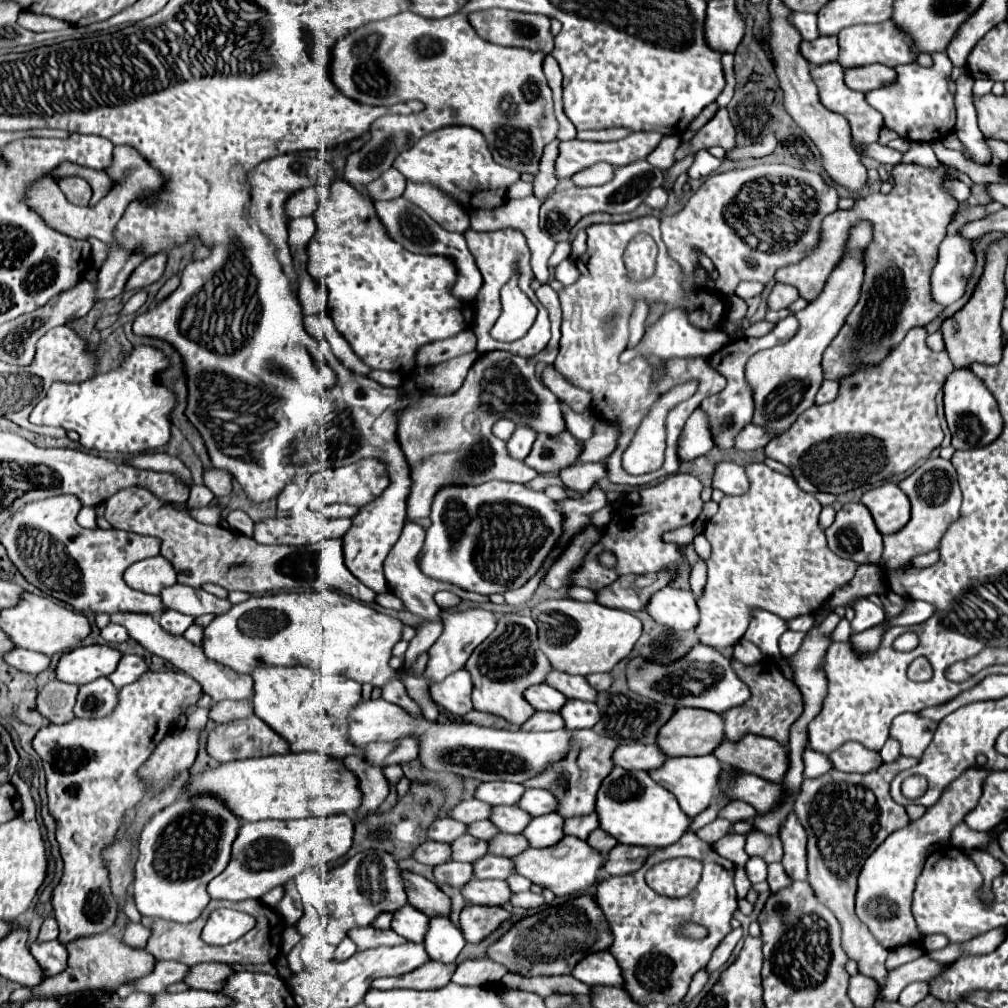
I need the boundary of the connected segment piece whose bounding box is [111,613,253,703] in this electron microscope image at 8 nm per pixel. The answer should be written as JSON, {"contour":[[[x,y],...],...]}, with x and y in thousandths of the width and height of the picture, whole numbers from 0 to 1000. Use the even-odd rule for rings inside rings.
{"contour":[[[112,608],[110,610],[110,616],[122,620],[128,626],[128,632],[134,634],[138,640],[142,640],[146,646],[150,646],[150,648],[166,654],[176,664],[184,666],[193,676],[197,676],[199,682],[201,682],[201,686],[205,689],[209,689],[209,693],[213,697],[223,695],[223,693],[241,695],[241,693],[249,693],[251,691],[251,674],[247,670],[235,668],[235,666],[231,666],[231,664],[227,664],[223,660],[215,660],[213,656],[207,656],[205,652],[201,652],[201,646],[199,646],[197,640],[188,638],[182,630],[166,628],[152,610],[148,610],[148,608]]]}

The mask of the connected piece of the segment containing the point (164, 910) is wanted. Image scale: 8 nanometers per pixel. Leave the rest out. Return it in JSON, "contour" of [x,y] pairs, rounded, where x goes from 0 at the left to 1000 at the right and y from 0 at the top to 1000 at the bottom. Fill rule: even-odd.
{"contour":[[[213,789],[182,791],[170,797],[168,801],[160,803],[158,807],[154,807],[140,824],[138,850],[134,856],[132,890],[136,888],[138,906],[148,908],[148,910],[172,912],[176,916],[193,914],[209,894],[205,886],[207,874],[215,870],[227,856],[229,838],[235,832],[237,820],[239,820],[239,813],[233,807],[229,807],[229,803]]]}

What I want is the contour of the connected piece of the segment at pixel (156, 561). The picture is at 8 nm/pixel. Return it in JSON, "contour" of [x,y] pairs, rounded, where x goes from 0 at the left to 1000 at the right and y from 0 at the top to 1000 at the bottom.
{"contour":[[[156,551],[156,553],[148,553],[132,559],[124,566],[122,573],[125,579],[134,585],[148,590],[158,590],[164,582],[176,576],[176,568],[172,561],[168,561],[168,557]]]}

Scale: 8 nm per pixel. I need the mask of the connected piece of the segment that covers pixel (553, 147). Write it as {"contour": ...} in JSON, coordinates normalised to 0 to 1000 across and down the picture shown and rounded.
{"contour":[[[551,138],[541,146],[541,152],[539,152],[539,158],[535,164],[535,174],[529,180],[529,188],[531,188],[533,195],[537,195],[537,197],[541,197],[555,182],[555,176],[551,174],[553,154],[555,154],[555,140]]]}

